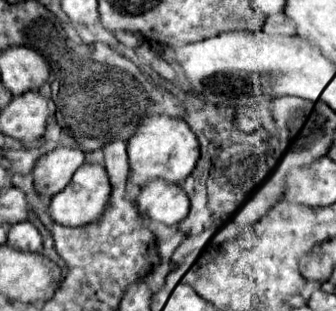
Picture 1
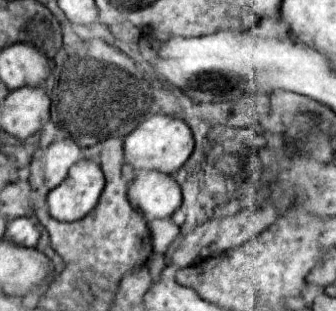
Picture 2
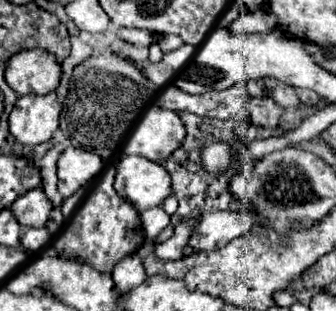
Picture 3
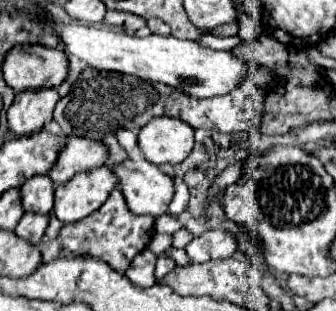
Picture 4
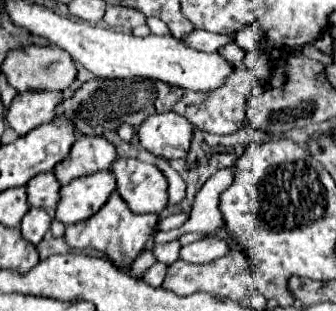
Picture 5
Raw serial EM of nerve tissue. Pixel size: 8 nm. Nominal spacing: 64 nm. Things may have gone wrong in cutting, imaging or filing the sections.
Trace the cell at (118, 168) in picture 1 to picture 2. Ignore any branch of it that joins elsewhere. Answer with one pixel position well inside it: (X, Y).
(115, 239)

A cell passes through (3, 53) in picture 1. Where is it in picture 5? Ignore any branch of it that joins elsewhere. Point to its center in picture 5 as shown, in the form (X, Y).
(36, 68)

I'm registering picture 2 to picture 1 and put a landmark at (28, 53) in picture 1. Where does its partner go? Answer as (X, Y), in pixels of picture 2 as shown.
(25, 50)

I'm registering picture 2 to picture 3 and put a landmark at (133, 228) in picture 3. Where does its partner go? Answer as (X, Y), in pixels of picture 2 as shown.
(143, 237)

